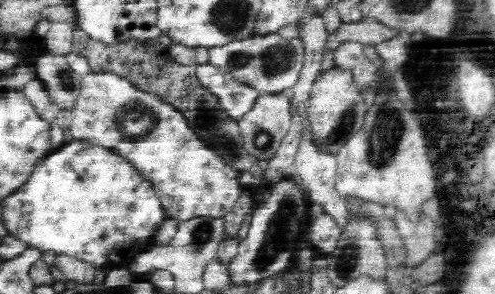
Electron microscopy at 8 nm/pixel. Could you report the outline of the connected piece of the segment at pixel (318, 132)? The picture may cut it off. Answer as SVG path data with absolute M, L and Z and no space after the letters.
M329 69L321 73L315 80L309 96L307 111L309 111L311 129L313 129L313 139L315 139L317 147L325 154L336 156L348 138L361 130L368 110L367 104L354 85L352 72L349 70Z

